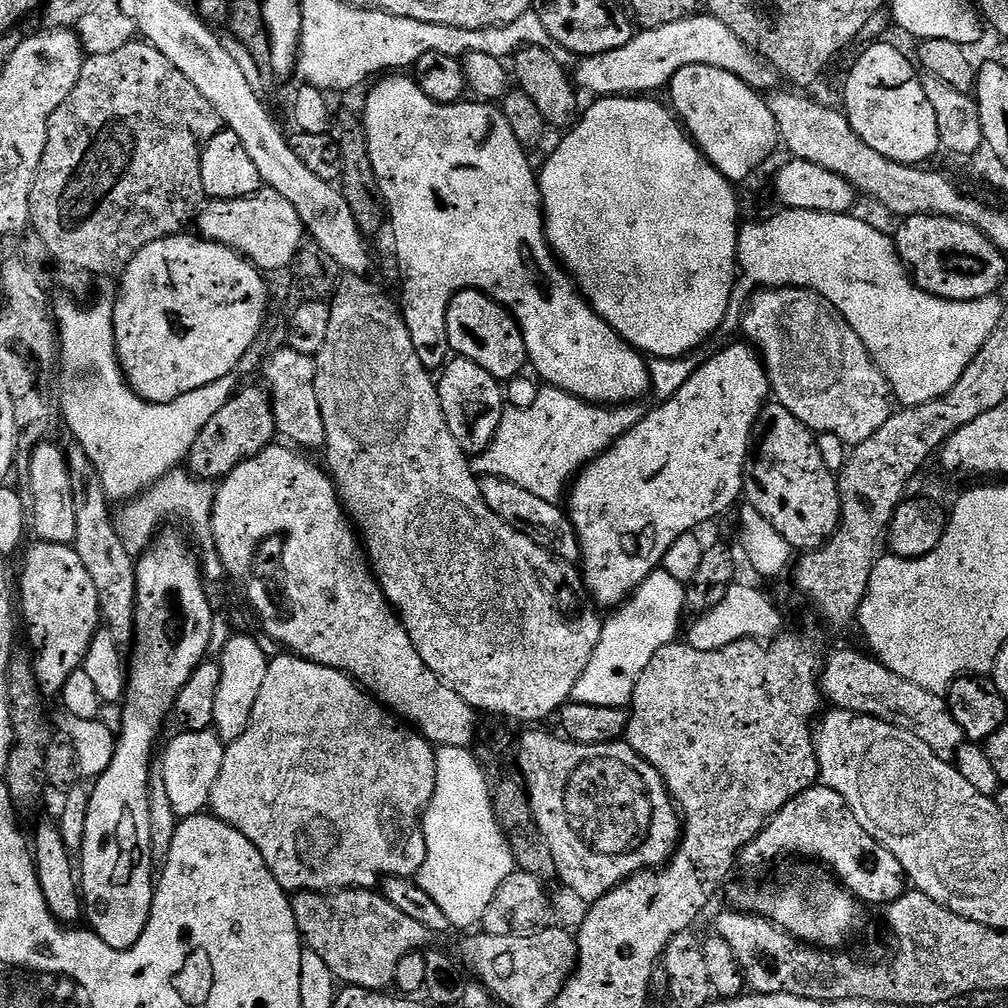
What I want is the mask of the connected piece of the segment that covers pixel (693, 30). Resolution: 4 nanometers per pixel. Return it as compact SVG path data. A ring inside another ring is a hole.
M711 14L688 16L678 22L666 22L666 26L637 31L632 40L626 42L626 46L618 46L618 50L583 57L575 65L574 80L583 91L585 88L593 92L596 98L656 94L659 88L667 89L674 74L678 74L678 70L687 64L714 66L721 74L729 72L736 75L752 89L772 90L777 87L776 69L750 46L746 46L746 42L742 42L742 38L738 38L726 22Z

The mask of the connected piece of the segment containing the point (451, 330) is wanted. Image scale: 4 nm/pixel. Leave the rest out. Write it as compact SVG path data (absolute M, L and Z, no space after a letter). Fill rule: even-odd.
M466 288L452 299L444 316L444 335L447 347L451 351L453 348L457 357L482 366L482 370L501 382L521 375L529 363L528 347L516 319L503 304L478 288Z

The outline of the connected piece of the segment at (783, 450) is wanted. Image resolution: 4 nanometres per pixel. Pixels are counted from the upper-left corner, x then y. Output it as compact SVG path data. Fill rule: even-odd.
M775 402L765 404L756 419L750 475L743 490L747 503L786 538L788 545L804 552L813 552L827 543L842 519L838 476L822 462L816 438L817 433L798 422L790 410Z

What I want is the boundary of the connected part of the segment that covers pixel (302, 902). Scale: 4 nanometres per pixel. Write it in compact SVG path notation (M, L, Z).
M346 888L331 894L319 892L297 892L291 897L294 922L298 922L300 938L305 947L314 951L329 966L341 985L350 988L365 988L371 992L388 990L396 983L398 962L406 954L427 949L434 934L422 926L422 922L402 914L398 906L389 902L383 894L366 888Z

